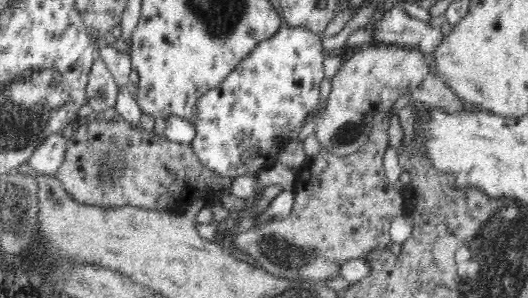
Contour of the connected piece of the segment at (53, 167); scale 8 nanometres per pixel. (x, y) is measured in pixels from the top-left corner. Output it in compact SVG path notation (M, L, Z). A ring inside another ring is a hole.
M55 133L41 142L41 145L30 155L29 164L38 175L55 176L58 173L66 150L67 138Z

